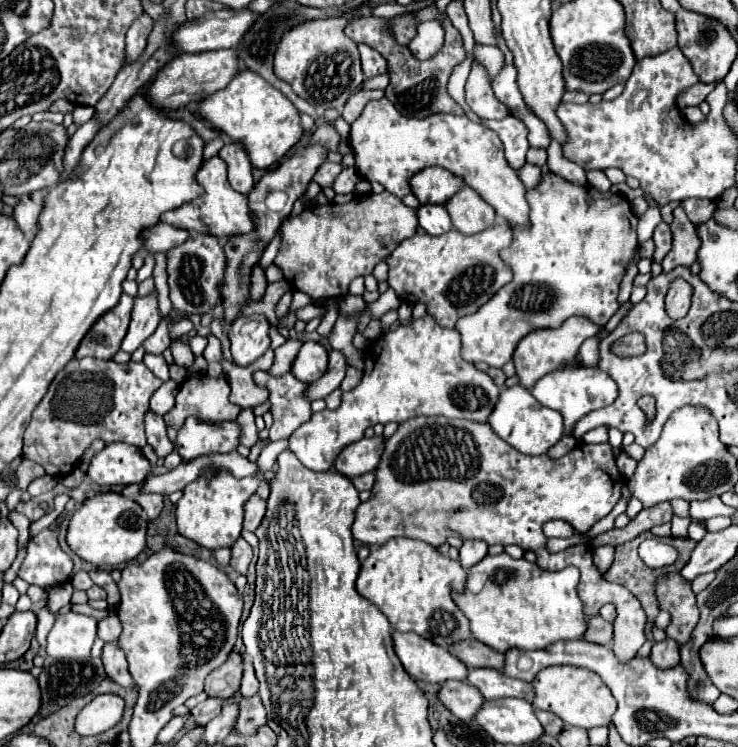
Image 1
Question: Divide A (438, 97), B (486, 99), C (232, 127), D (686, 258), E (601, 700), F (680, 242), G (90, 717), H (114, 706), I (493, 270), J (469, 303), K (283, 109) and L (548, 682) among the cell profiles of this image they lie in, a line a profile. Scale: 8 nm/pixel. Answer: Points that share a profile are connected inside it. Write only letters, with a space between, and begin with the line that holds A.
A
B
C K
D F
E L
G H
I J

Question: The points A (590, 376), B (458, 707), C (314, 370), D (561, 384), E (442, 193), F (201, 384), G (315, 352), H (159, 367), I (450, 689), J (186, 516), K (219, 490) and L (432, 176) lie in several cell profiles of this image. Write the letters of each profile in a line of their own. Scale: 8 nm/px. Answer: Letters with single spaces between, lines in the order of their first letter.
A D
B I
C G
E L
F
H
J K

